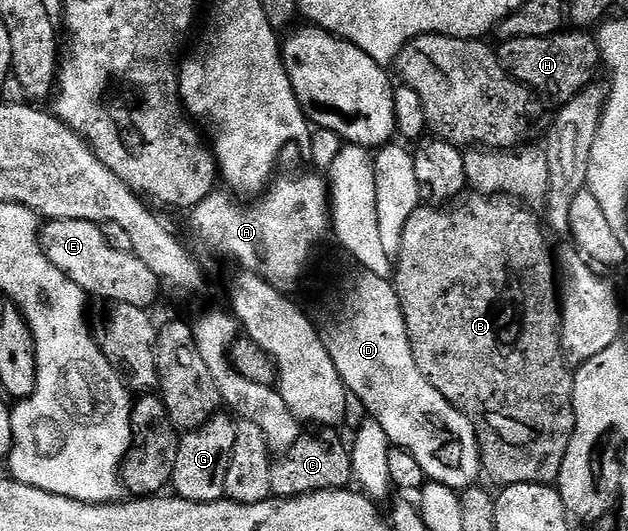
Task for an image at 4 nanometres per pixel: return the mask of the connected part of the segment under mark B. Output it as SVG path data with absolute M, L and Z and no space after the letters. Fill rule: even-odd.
M474 192L455 201L449 208L443 208L438 204L430 205L434 206L420 205L404 225L402 250L392 277L394 290L400 300L412 356L416 360L416 368L424 372L432 388L436 388L436 392L440 392L444 400L451 402L473 424L474 434L478 437L478 455L482 457L485 477L490 477L498 488L516 484L544 486L557 483L570 437L574 434L574 375L565 356L562 355L560 286L559 283L558 286L554 283L554 258L550 255L549 244L546 243L547 231L539 215L537 218L534 215L537 213L529 205L509 196L487 196Z

